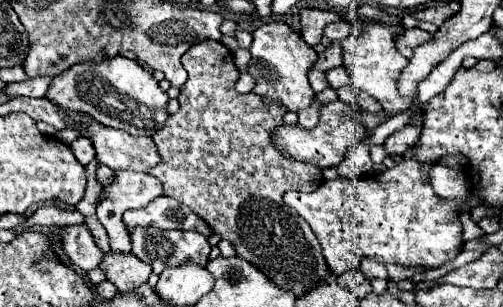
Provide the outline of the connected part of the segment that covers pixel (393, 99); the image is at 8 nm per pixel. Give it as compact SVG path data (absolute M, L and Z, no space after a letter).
M374 22L362 28L358 34L350 34L342 42L343 66L348 70L349 76L352 76L352 86L355 89L368 92L374 100L380 102L380 106L388 114L400 114L412 106L416 98L402 98L396 88L396 78L400 76L402 68L408 64L408 60L396 50L394 46L394 30L386 24Z

